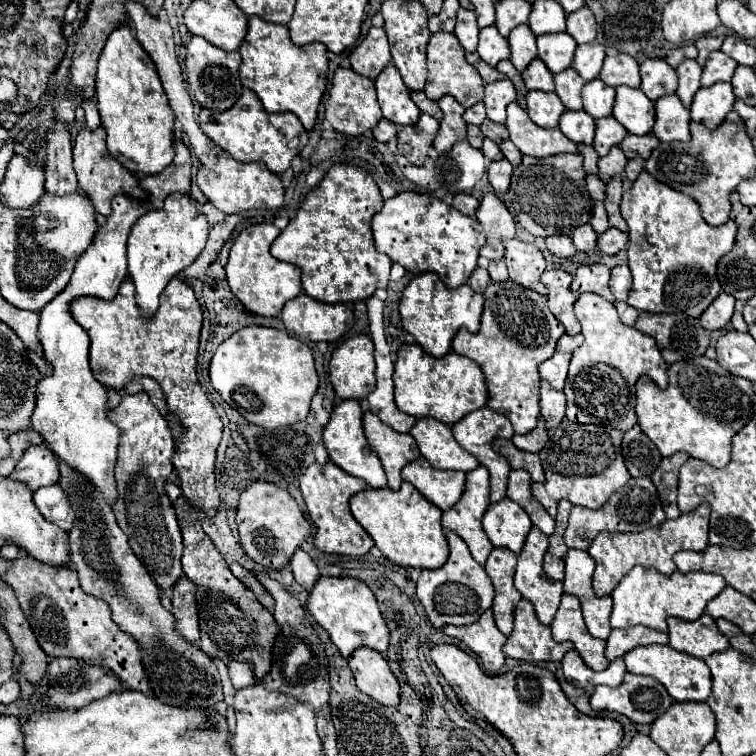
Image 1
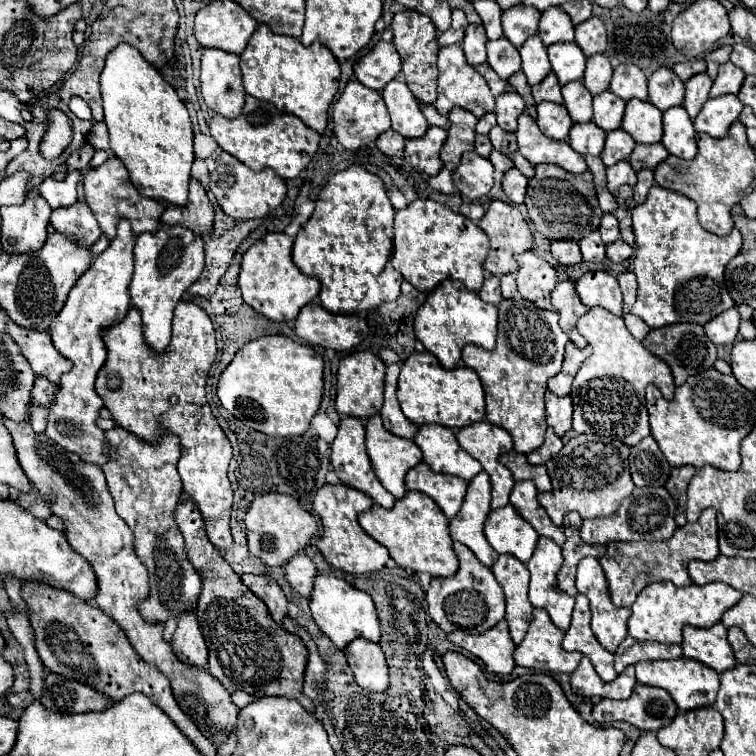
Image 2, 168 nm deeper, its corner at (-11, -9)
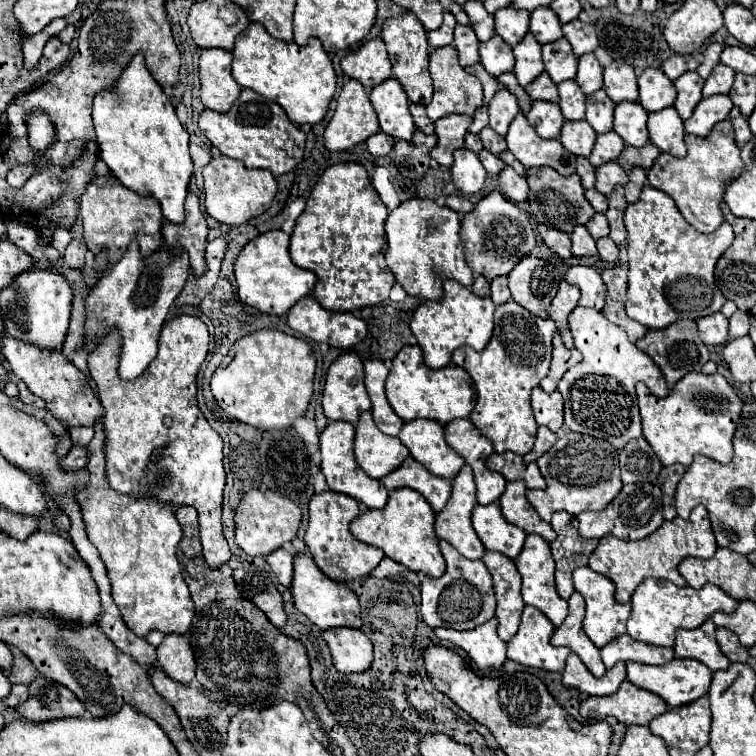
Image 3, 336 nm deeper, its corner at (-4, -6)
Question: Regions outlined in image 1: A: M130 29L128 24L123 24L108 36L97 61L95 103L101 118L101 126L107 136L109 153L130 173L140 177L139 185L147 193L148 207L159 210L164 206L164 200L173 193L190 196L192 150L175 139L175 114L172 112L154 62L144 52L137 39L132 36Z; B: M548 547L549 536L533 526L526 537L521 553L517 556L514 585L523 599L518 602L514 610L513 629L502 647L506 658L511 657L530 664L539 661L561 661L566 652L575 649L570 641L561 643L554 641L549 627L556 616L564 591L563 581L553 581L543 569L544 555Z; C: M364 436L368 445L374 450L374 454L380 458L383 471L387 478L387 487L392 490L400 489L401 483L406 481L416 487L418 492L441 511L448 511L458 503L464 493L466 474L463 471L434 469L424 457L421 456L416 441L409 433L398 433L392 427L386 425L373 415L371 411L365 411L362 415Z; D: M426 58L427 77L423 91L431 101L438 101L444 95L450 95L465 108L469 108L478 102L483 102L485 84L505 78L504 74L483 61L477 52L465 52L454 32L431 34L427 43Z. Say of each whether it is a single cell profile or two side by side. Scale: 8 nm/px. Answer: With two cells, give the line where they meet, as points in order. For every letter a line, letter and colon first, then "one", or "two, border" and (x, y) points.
A: two, border (176, 139), (173, 142), (174, 156), (171, 163), (160, 172), (140, 177)
B: two, border (523, 598), (533, 606), (537, 617), (548, 626)
C: two, border (420, 456), (414, 458), (401, 470), (400, 476), (403, 480)
D: two, border (465, 52), (464, 57), (476, 69), (484, 84)

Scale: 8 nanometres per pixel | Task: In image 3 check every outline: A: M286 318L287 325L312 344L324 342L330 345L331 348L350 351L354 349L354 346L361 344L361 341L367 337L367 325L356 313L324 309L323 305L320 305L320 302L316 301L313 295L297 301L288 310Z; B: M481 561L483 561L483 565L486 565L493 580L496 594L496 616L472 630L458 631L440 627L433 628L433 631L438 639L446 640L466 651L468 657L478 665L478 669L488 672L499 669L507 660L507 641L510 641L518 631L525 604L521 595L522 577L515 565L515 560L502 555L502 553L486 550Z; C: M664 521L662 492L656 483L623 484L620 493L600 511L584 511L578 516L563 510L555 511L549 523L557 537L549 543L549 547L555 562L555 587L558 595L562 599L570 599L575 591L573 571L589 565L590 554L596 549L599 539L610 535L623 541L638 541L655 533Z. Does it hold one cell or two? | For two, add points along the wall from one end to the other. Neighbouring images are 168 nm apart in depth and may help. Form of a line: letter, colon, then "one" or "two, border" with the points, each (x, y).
A: one
B: two, border (495, 617), (497, 620), (497, 636), (506, 642)
C: two, border (577, 516), (577, 532), (585, 538), (596, 538), (598, 540)

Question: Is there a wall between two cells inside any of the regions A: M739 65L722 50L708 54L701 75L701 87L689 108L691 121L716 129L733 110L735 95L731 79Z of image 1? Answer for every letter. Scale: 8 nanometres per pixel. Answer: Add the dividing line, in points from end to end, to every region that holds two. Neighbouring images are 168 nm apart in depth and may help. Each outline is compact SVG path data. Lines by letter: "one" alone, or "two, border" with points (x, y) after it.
A: two, border (730, 82), (718, 80), (709, 86), (701, 87)

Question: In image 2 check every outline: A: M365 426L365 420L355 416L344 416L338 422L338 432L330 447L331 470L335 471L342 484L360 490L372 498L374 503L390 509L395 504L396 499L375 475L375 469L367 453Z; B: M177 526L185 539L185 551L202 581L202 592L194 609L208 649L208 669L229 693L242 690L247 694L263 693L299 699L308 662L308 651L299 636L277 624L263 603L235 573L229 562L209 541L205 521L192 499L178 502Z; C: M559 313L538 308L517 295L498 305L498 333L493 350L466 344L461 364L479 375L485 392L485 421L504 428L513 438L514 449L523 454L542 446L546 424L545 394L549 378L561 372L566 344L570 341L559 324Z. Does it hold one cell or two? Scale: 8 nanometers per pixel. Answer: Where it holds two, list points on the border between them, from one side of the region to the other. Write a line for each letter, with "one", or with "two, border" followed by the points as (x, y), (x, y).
A: one
B: one
C: one

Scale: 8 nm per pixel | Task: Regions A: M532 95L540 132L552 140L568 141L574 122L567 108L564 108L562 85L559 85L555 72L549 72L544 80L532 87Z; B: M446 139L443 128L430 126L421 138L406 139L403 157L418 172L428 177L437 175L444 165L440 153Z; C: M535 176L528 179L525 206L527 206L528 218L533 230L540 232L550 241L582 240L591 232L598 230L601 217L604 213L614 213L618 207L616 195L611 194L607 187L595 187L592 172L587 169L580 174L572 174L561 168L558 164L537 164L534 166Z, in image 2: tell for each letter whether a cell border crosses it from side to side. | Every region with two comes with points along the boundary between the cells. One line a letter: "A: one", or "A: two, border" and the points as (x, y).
A: two, border (536, 104), (540, 101), (554, 101), (563, 105)
B: one
C: two, border (596, 187), (597, 202), (603, 213)

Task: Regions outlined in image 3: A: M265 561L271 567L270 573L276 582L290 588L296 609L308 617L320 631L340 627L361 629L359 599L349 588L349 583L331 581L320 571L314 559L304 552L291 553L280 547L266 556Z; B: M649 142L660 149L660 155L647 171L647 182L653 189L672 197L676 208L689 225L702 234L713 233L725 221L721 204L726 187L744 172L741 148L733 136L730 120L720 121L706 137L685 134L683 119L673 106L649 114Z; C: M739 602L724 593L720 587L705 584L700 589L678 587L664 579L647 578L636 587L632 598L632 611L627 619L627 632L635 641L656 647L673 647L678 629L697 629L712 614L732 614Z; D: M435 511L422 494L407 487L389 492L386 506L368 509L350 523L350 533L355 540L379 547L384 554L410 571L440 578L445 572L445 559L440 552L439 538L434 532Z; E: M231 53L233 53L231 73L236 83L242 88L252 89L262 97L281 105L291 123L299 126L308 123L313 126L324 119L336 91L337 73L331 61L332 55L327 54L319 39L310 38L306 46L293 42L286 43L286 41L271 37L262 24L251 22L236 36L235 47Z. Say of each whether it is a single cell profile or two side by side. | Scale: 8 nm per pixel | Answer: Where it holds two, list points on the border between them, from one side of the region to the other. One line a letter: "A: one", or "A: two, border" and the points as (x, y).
A: two, border (295, 553), (292, 570), (289, 587)
B: two, border (685, 134), (683, 140), (686, 152), (682, 157), (675, 157), (668, 152), (660, 152)
C: one
D: one
E: one

